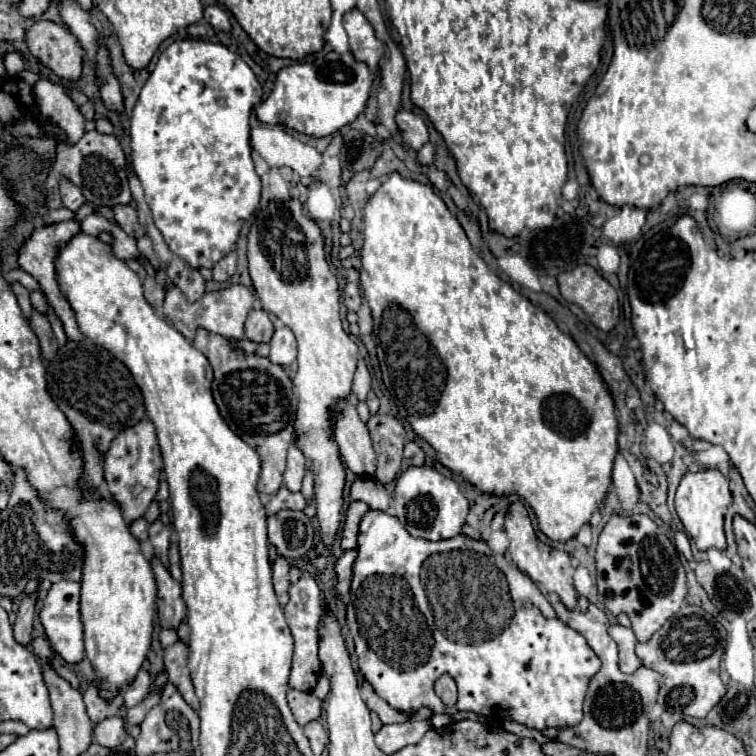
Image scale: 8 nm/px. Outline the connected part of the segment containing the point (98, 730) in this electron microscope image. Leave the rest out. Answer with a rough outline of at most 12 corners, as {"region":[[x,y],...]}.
{"region":[[122,717],[104,719],[94,727],[102,747],[118,747],[126,741]]}

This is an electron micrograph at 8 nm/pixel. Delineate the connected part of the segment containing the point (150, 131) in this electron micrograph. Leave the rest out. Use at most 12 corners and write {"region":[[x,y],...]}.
{"region":[[174,41],[130,117],[154,225],[192,269],[260,205],[254,71]]}

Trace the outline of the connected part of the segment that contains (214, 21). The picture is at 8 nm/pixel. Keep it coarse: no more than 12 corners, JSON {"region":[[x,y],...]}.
{"region":[[206,7],[204,19],[214,29],[230,31],[230,19],[222,7]]}

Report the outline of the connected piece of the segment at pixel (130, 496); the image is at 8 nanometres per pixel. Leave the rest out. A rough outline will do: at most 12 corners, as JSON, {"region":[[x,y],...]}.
{"region":[[150,419],[104,455],[104,479],[126,525],[144,517],[162,471]]}

